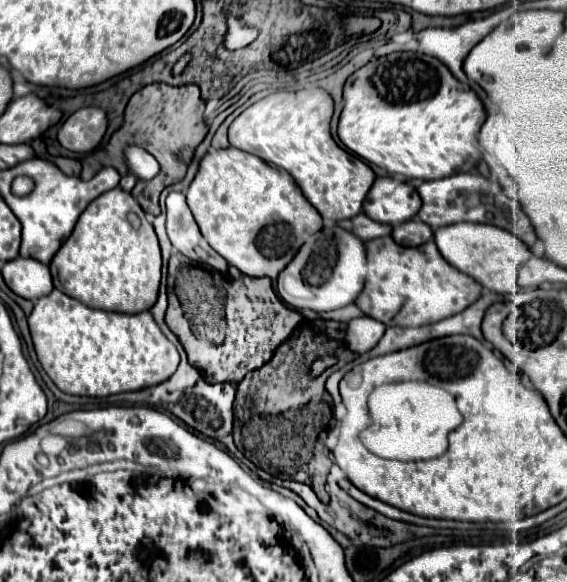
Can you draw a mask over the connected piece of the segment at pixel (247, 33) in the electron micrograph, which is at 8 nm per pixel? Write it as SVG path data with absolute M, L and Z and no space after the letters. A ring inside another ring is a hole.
M229 16L229 30L227 30L227 36L225 36L225 42L227 42L227 48L235 50L235 48L243 48L249 44L249 40L253 40L257 36L257 30L255 28L247 28L243 26L235 16Z

